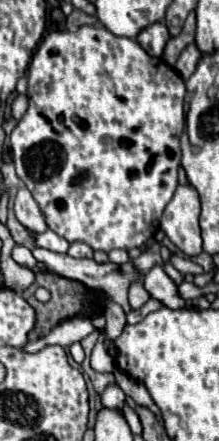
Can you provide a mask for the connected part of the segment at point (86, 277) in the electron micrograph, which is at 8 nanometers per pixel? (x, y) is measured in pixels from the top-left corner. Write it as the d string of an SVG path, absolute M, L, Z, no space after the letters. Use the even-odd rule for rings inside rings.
M32 249L32 255L36 261L44 263L46 269L58 277L64 277L64 279L72 279L72 281L78 281L82 285L86 285L88 289L102 289L110 295L110 299L118 305L122 305L124 313L130 313L130 303L128 302L128 287L132 281L138 279L138 273L134 271L132 263L126 263L122 267L114 265L114 263L104 263L104 265L98 265L94 259L74 259L70 255L60 255L60 253L50 253L48 249Z

